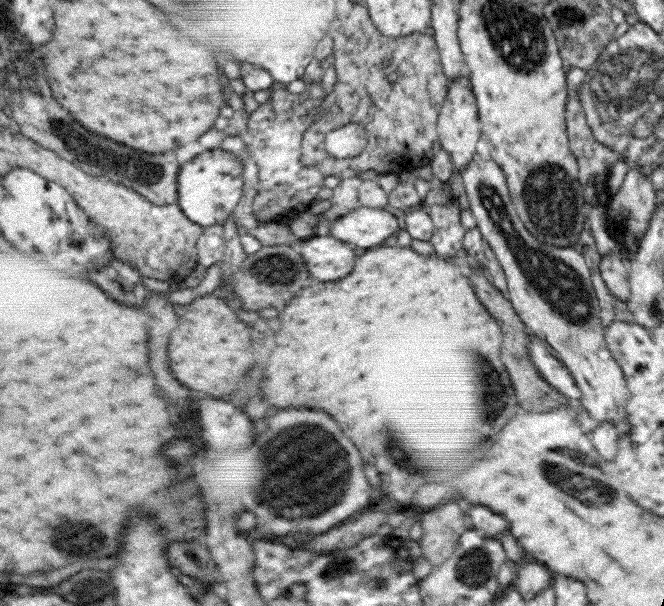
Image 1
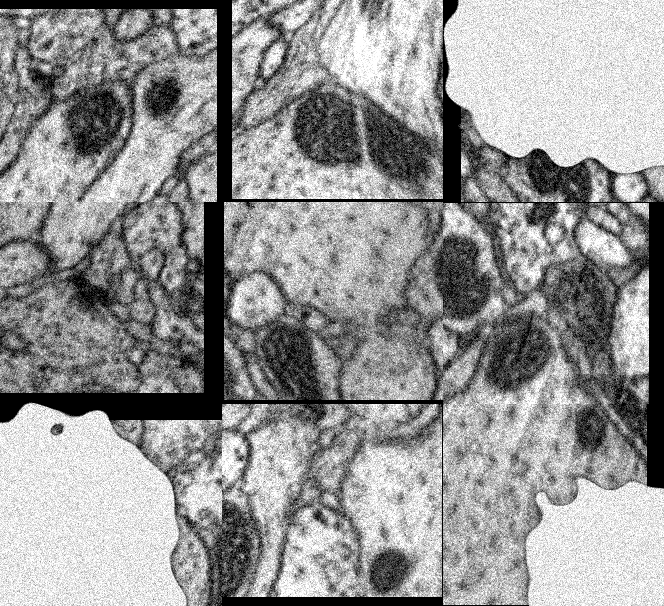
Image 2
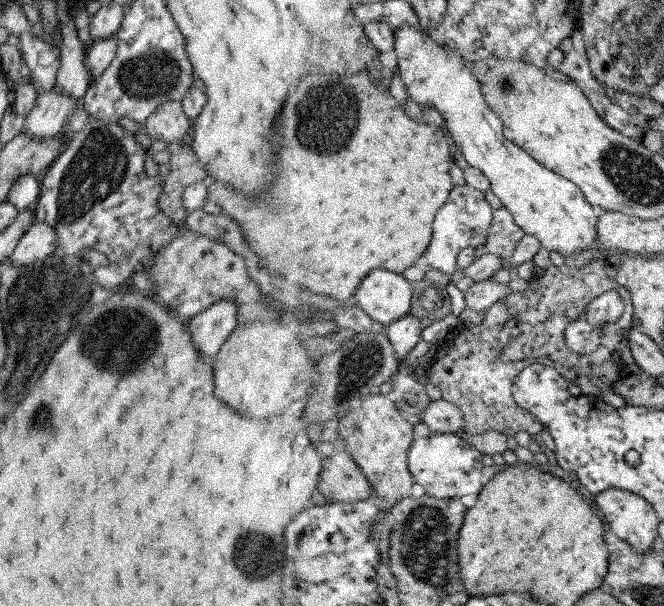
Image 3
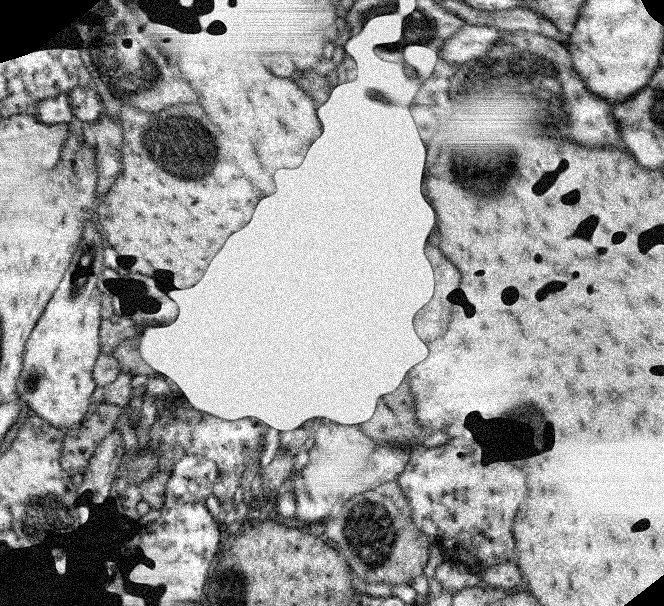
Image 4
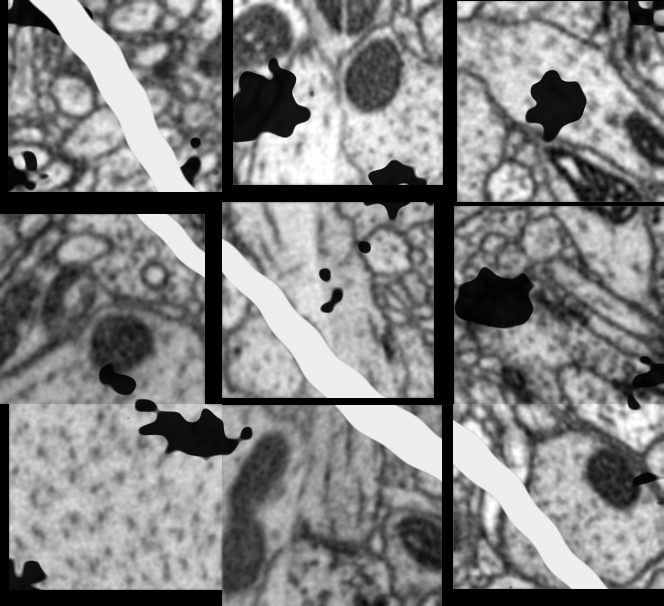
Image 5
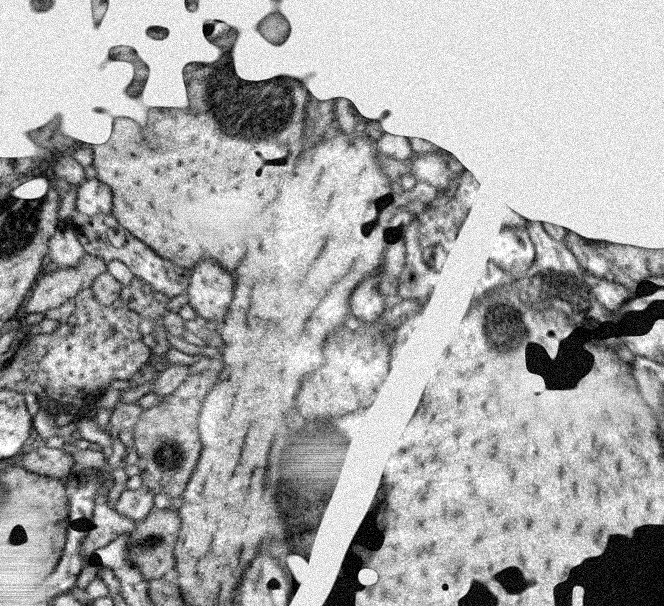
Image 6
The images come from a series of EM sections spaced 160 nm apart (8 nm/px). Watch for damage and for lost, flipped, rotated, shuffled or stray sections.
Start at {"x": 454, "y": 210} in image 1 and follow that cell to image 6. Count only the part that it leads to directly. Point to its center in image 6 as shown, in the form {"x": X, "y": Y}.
{"x": 95, "y": 197}

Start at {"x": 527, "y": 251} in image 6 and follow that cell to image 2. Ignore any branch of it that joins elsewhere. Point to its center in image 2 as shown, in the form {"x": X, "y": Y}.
{"x": 607, "y": 250}

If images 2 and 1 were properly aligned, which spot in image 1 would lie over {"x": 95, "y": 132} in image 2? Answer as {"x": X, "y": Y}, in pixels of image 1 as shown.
{"x": 549, "y": 211}

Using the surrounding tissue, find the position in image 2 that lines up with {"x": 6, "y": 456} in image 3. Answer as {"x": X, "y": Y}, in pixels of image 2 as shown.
{"x": 634, "y": 453}

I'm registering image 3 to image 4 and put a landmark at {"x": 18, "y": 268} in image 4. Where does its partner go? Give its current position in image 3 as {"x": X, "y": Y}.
{"x": 545, "y": 114}

